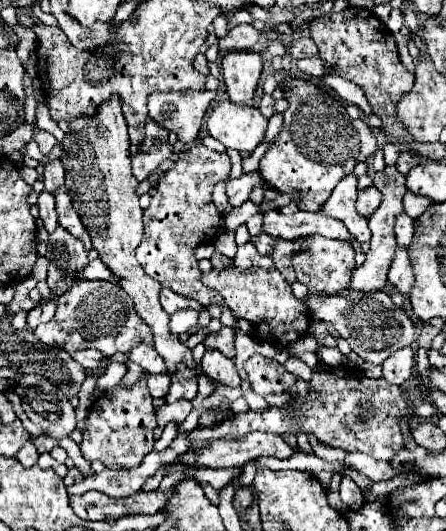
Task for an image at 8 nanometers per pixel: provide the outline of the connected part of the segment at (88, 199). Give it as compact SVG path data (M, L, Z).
M109 99L101 105L97 113L97 125L93 119L77 119L69 123L69 133L61 143L63 155L61 163L65 165L65 187L73 199L73 207L77 209L81 223L85 225L93 249L97 249L99 259L113 269L119 279L120 287L133 299L137 313L143 321L153 329L155 349L165 359L167 373L173 375L179 363L185 363L193 369L193 373L203 375L201 367L193 359L193 351L169 331L169 315L163 311L159 303L161 285L149 279L141 265L135 259L135 249L143 241L145 225L143 225L143 209L139 205L139 197L135 193L139 181L131 173L131 157L129 157L129 135L127 125L121 113L121 101Z

